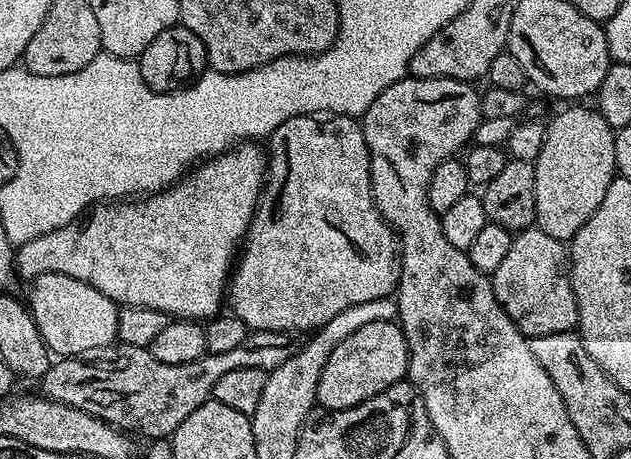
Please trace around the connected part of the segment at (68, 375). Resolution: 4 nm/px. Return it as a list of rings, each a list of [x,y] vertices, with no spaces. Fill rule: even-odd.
[[[250,331],[247,338],[243,341],[243,345],[238,345],[235,349],[231,349],[227,353],[206,353],[200,355],[195,361],[191,361],[187,365],[167,365],[163,361],[159,361],[155,358],[152,350],[147,347],[114,345],[111,347],[104,347],[98,351],[89,351],[86,355],[67,355],[50,362],[47,373],[39,381],[39,387],[42,387],[40,390],[44,392],[48,398],[59,401],[63,405],[71,405],[80,411],[86,411],[88,415],[99,417],[105,423],[111,423],[115,427],[120,427],[121,430],[126,433],[132,433],[134,436],[146,435],[146,440],[149,441],[164,439],[172,436],[173,431],[179,429],[179,425],[183,425],[183,421],[187,421],[187,417],[191,417],[191,413],[195,413],[195,409],[199,409],[199,405],[203,405],[210,399],[215,389],[215,381],[219,381],[219,377],[224,377],[226,373],[231,373],[231,369],[263,369],[267,373],[275,370],[279,365],[283,365],[283,361],[287,361],[287,359],[297,351],[298,344],[296,342],[293,343],[293,339],[294,336],[292,334],[284,331]]]

